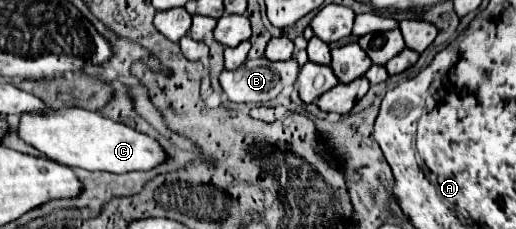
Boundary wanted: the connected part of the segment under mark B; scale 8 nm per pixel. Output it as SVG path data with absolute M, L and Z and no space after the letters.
M267 58L245 60L237 70L223 70L219 84L231 102L263 104L273 100L283 86L297 80L299 64L295 58L271 62Z

